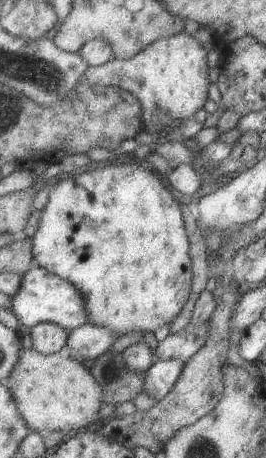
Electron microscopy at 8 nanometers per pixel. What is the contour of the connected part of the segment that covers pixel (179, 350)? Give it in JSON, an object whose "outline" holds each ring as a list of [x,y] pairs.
{"outline":[[[208,321],[194,326],[188,323],[175,335],[168,335],[155,348],[154,354],[159,360],[177,358],[187,361],[204,343],[208,336]]]}

